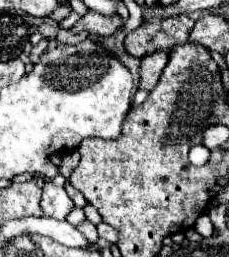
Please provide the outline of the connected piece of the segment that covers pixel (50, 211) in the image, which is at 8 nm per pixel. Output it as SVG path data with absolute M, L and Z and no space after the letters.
M45 182L45 186L43 186L43 198L41 198L43 216L55 218L55 220L67 220L67 216L69 216L69 212L73 208L75 208L75 204L67 196L65 188L55 186L53 182Z

